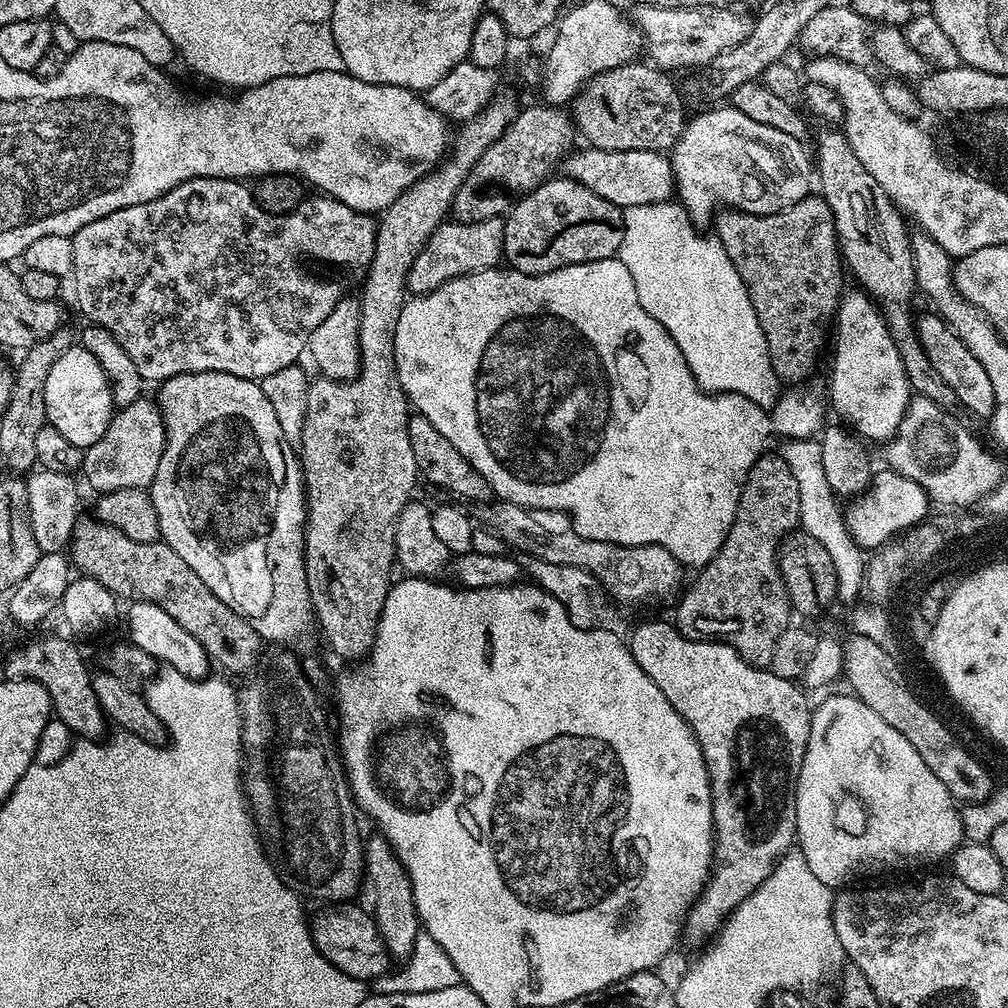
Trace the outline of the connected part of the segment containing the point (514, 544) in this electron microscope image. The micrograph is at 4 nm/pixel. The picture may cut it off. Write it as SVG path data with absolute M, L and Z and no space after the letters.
M496 500L477 505L473 519L489 532L502 539L509 549L530 553L558 565L585 568L599 577L602 587L611 599L634 604L652 598L664 598L681 587L683 567L679 560L657 544L618 544L582 538L572 530L567 533L549 534L530 517L529 509L508 501Z

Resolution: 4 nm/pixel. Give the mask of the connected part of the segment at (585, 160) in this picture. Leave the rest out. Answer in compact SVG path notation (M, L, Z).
M591 146L573 151L563 161L562 172L567 179L577 180L586 190L594 190L598 198L614 202L620 209L643 204L663 204L674 196L676 179L672 176L672 161L663 151L602 150Z

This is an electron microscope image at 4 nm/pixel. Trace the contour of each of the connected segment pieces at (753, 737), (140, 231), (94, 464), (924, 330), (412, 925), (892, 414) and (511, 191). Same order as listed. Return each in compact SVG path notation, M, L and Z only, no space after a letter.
M648 620L633 630L632 640L627 641L627 646L632 652L634 662L638 662L638 666L642 666L642 670L646 670L646 678L650 678L650 682L654 682L654 686L658 686L658 690L662 690L662 694L666 694L666 702L670 702L670 706L674 706L674 710L678 714L682 714L682 718L690 726L704 755L706 770L712 783L712 830L714 833L712 870L708 883L701 890L700 897L689 908L686 917L686 936L692 940L705 939L704 941L707 941L720 931L720 927L724 925L733 908L737 908L742 901L750 898L750 894L754 894L754 890L758 890L758 886L762 886L762 882L775 868L781 856L793 847L796 838L796 783L806 750L806 742L810 738L813 709L810 704L808 708L807 698L796 689L797 685L793 681L778 678L778 674L774 674L769 669L755 668L753 664L746 663L729 644L721 644L707 638L698 640L686 638L676 629L675 623L668 621L667 624L664 620Z
M213 176L188 180L150 202L126 206L94 222L86 222L86 226L82 226L71 237L74 266L70 280L71 283L76 283L76 304L80 307L81 314L95 327L107 330L118 341L122 350L130 354L134 366L138 366L138 374L142 374L145 382L163 382L172 376L191 372L225 372L238 378L261 382L268 375L286 370L300 360L300 355L305 355L308 339L351 289L348 287L351 284L359 285L368 272L374 258L378 227L377 221L369 213L356 212L333 196L312 194L316 196L309 195L303 204L299 204L285 216L276 216L273 212L259 208L253 189L244 187L248 186L239 180L219 180Z
M141 398L119 409L113 415L106 434L94 442L94 446L84 449L82 476L88 479L93 493L127 488L151 489L154 474L158 474L158 462L162 462L164 449L164 419L160 405L155 399Z
M928 310L924 317L919 317L916 324L917 336L921 342L930 364L955 394L957 403L964 406L976 416L989 419L994 408L994 390L987 377L986 370L978 362L974 354L954 334L953 330L944 319L936 315L935 311Z
M373 834L369 840L367 837L363 841L363 846L364 874L367 883L372 883L370 911L378 926L378 934L393 961L407 961L408 956L414 950L414 942L422 931L422 925L414 906L414 894L410 886L410 878L386 837Z
M847 289L835 310L836 344L832 358L830 374L830 406L858 436L863 439L881 440L886 442L899 432L901 420L912 397L909 380L906 378L905 367L902 366L901 355L898 354L896 341L890 335L881 311L875 301L861 289Z
M543 102L521 107L512 125L484 151L470 174L466 174L462 186L458 186L458 194L452 199L451 219L463 225L503 217L520 197L543 184L555 173L552 172L555 168L557 171L566 154L573 151L575 140L577 128L563 107Z

